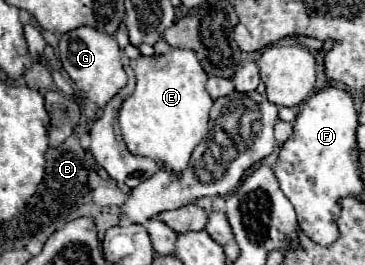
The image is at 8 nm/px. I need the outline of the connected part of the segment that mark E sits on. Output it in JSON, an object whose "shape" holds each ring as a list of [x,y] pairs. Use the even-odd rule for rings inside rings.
{"shape":[[[171,48],[167,54],[139,56],[131,60],[137,76],[133,94],[121,104],[119,126],[123,116],[123,140],[133,154],[161,160],[167,168],[181,172],[189,164],[193,148],[209,132],[211,96],[205,90],[207,74],[193,50]]]}

